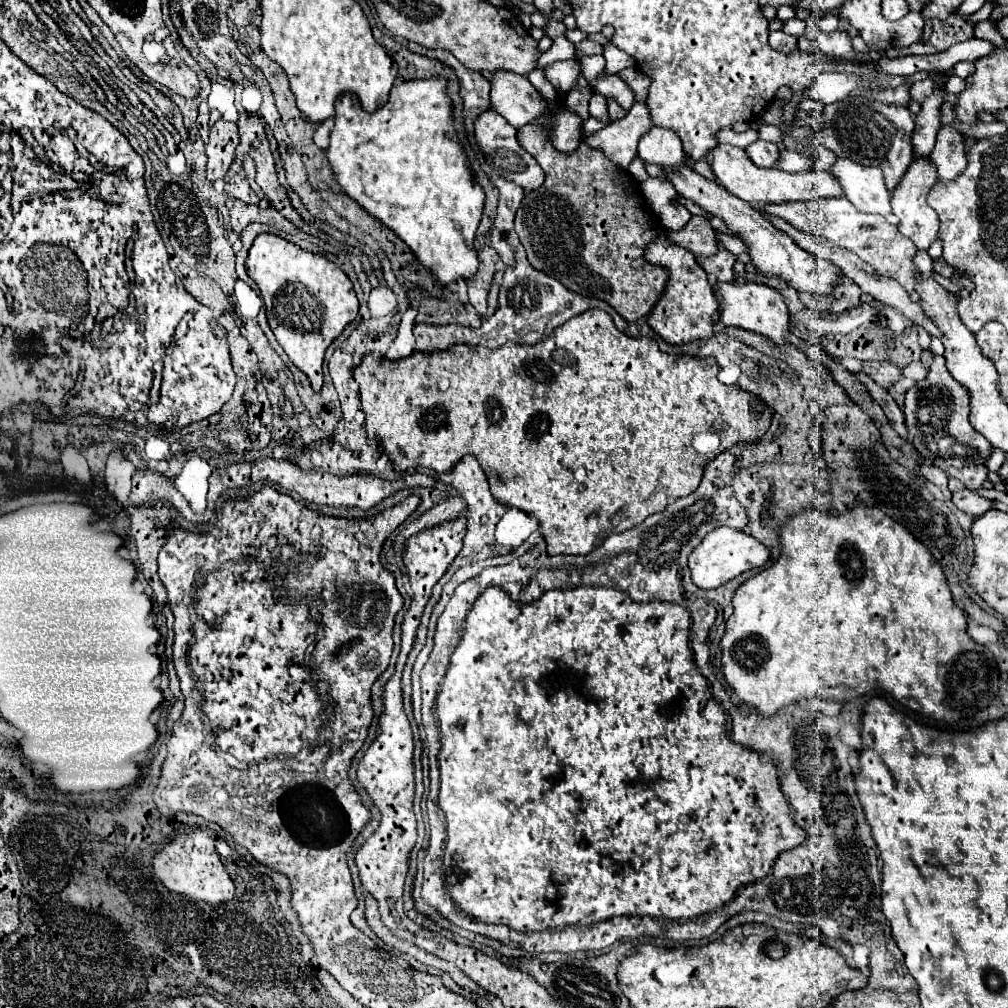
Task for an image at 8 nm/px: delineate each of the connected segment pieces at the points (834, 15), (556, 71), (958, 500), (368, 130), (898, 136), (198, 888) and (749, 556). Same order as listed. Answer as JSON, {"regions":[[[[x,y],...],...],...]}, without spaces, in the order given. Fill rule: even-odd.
{"regions":[[[[840,9],[822,15],[820,21],[818,21],[818,27],[820,27],[822,31],[826,31],[826,33],[828,33],[828,31],[834,31],[834,29],[838,27],[838,13],[840,13]]],[[[576,59],[556,61],[546,67],[546,77],[550,79],[550,83],[558,93],[568,93],[576,85],[578,73],[580,73],[580,63]]],[[[962,489],[962,491],[956,491],[954,493],[954,505],[974,517],[982,517],[986,511],[990,511],[994,505],[992,501],[984,499],[982,495],[978,495],[976,491],[970,491],[970,489]]],[[[444,75],[404,81],[392,87],[388,103],[374,113],[366,113],[354,93],[344,93],[336,101],[336,125],[330,135],[328,159],[344,193],[348,193],[358,205],[366,207],[366,211],[372,211],[372,215],[378,215],[386,227],[394,229],[394,233],[398,233],[418,255],[418,261],[434,271],[434,277],[440,283],[456,283],[460,277],[470,279],[478,269],[474,235],[484,211],[486,193],[474,179],[470,161],[458,141],[452,99],[446,91],[448,81]]],[[[848,97],[834,105],[824,105],[822,111],[824,131],[814,137],[816,145],[822,145],[834,151],[838,157],[852,159],[862,165],[876,165],[882,169],[888,191],[900,183],[906,167],[914,159],[912,151],[912,131],[914,115],[906,105],[886,105],[874,99]]],[[[188,829],[186,833],[168,841],[160,851],[156,851],[154,873],[172,893],[202,899],[212,907],[218,907],[220,903],[234,897],[234,883],[214,849],[214,839],[204,829]]],[[[716,527],[714,531],[710,531],[700,545],[688,555],[688,569],[690,569],[690,579],[698,589],[716,589],[720,585],[724,585],[726,581],[738,577],[744,571],[762,567],[770,557],[770,551],[766,551],[766,547],[762,547],[762,543],[758,543],[754,537],[732,529],[732,527]]]]}

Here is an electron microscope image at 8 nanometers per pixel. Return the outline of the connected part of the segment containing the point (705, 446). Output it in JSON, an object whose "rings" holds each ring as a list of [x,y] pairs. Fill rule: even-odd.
{"rings":[[[590,309],[584,311],[578,317],[572,317],[564,325],[552,331],[550,337],[546,337],[540,343],[534,345],[518,345],[518,343],[506,343],[498,349],[488,347],[470,347],[466,343],[456,343],[446,351],[416,351],[406,359],[388,361],[384,357],[372,357],[364,355],[362,363],[354,369],[354,379],[360,385],[360,401],[362,411],[366,413],[366,433],[368,437],[378,437],[380,445],[384,447],[384,453],[392,459],[392,465],[396,471],[406,471],[412,467],[430,467],[438,473],[450,471],[454,463],[466,453],[476,455],[480,465],[484,467],[490,483],[490,491],[500,503],[518,507],[540,521],[540,531],[546,539],[548,555],[586,555],[594,549],[594,545],[612,535],[622,533],[636,523],[640,523],[644,517],[664,511],[670,499],[686,497],[698,488],[702,479],[702,471],[706,463],[710,463],[724,449],[740,442],[753,443],[766,433],[772,421],[772,409],[762,403],[760,397],[754,393],[748,393],[740,389],[738,385],[724,385],[718,381],[718,363],[714,357],[690,357],[686,353],[674,355],[664,353],[658,349],[656,341],[650,337],[628,337],[622,331],[618,331],[612,323],[612,317],[606,311]],[[574,467],[586,469],[586,483],[580,483],[574,479]]]}

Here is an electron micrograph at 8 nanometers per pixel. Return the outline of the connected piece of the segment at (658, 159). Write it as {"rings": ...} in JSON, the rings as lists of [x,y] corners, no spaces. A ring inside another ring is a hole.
{"rings":[[[652,127],[638,141],[638,155],[660,167],[680,167],[688,159],[682,151],[680,137],[672,129]]]}

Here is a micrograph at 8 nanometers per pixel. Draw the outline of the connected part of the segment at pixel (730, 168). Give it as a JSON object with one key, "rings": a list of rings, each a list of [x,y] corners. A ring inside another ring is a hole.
{"rings":[[[718,145],[712,151],[712,171],[732,195],[744,199],[746,203],[760,207],[760,205],[772,205],[772,203],[790,203],[790,201],[816,201],[816,199],[828,199],[828,197],[840,197],[844,195],[842,187],[834,179],[832,173],[812,169],[804,173],[786,173],[780,169],[760,169],[756,167],[744,149],[734,145]]]}

